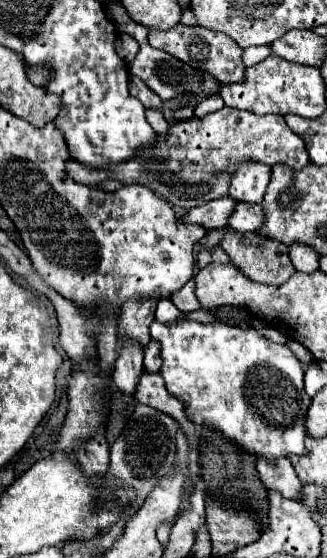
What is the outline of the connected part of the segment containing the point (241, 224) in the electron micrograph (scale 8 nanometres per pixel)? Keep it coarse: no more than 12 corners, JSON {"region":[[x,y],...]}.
{"region":[[235,202],[227,220],[237,232],[261,228],[259,204]]}

